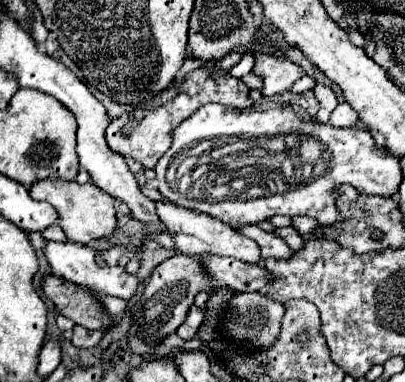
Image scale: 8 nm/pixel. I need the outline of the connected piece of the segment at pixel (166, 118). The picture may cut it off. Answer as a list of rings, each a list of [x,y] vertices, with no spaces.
[[[200,67],[186,75],[184,83],[180,85],[178,97],[172,103],[166,103],[164,107],[154,107],[154,109],[148,109],[148,107],[132,109],[130,113],[124,113],[122,117],[114,119],[106,129],[108,147],[126,159],[138,161],[144,169],[154,169],[158,159],[170,149],[172,129],[176,129],[176,125],[180,125],[184,119],[188,119],[202,105],[208,105],[208,103],[220,103],[226,107],[236,107],[236,109],[244,109],[252,105],[252,101],[248,99],[248,87],[240,79],[210,77],[208,69]]]

